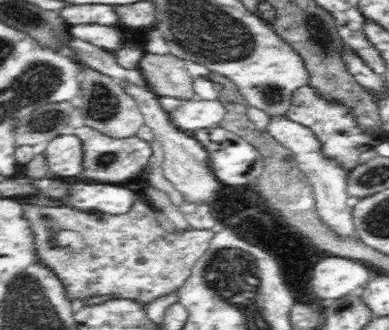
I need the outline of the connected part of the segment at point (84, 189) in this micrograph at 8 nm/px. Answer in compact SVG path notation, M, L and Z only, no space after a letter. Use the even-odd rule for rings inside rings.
M74 185L74 197L69 203L72 207L80 209L99 209L106 213L122 213L134 201L134 193L124 187L116 185Z

